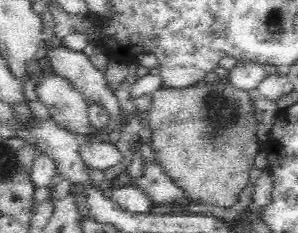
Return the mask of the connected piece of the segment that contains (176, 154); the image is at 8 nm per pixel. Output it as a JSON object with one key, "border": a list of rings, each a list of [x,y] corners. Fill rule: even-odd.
{"border":[[[203,80],[180,89],[162,87],[150,96],[151,102],[144,112],[144,117],[151,129],[150,147],[153,149],[156,161],[161,165],[163,172],[185,193],[185,196],[193,204],[205,204],[205,206],[213,206],[213,208],[231,208],[231,206],[235,206],[237,202],[240,202],[239,194],[247,186],[250,186],[249,172],[255,168],[255,158],[259,154],[259,143],[261,143],[257,138],[257,109],[255,109],[257,96],[256,92],[237,88],[231,82],[205,82]]]}

